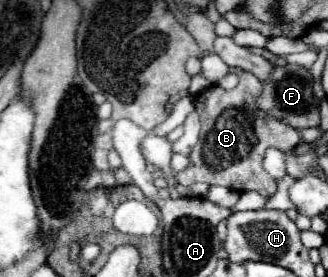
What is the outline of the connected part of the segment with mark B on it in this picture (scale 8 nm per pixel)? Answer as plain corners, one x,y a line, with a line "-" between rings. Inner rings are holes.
240,73
240,83
232,91
214,85
194,97
202,131
196,147
190,153
190,165
176,175
180,185
188,187
192,183
204,181
208,185
222,185
238,193
256,191
266,199
276,193
276,179
270,177
262,167
264,153
268,147
290,151
300,143
300,135
296,129
280,121
266,119
256,109
254,97
260,91
262,83
252,73

